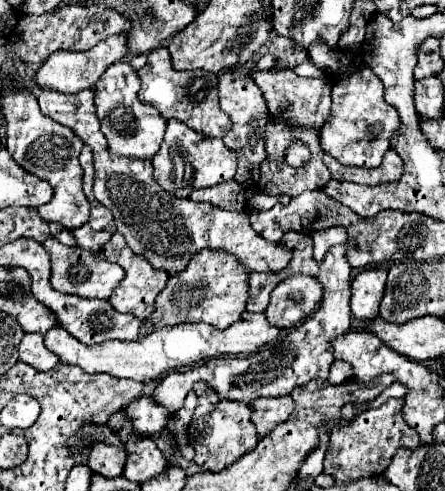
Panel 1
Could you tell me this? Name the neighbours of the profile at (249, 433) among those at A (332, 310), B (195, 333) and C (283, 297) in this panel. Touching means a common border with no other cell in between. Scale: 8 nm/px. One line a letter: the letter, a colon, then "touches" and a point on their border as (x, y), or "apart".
A: touches (218, 394)
B: apart
C: apart

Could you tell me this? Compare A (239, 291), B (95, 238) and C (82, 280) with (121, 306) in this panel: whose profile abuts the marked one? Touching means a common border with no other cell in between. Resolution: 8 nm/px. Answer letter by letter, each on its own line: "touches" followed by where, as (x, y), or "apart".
A: touches (156, 296)
B: touches (107, 241)
C: touches (119, 266)

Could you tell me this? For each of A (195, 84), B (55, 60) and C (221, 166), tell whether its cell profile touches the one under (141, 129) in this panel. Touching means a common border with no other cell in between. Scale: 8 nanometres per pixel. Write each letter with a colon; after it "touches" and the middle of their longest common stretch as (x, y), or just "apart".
A: touches (147, 103)
B: touches (104, 70)
C: touches (161, 141)

